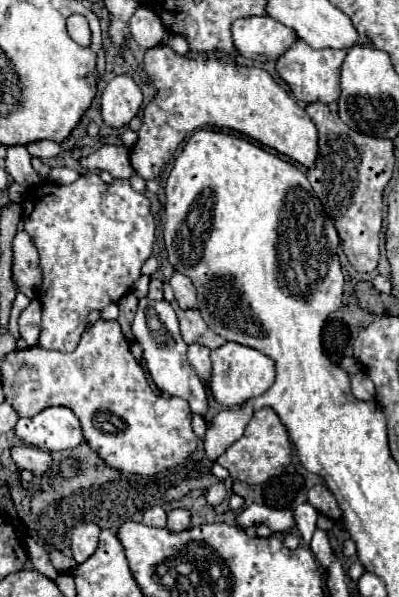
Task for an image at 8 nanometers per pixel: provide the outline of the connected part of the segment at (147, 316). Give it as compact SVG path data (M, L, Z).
M139 298L137 314L133 320L133 336L135 336L135 342L143 348L143 358L145 358L149 376L155 382L155 386L169 396L179 396L187 400L193 412L205 414L207 412L207 390L203 382L199 380L199 376L195 376L195 370L191 368L191 364L187 362L187 356L185 356L187 344L181 338L179 322L177 322L177 316L171 304L165 300L155 302L151 298Z

